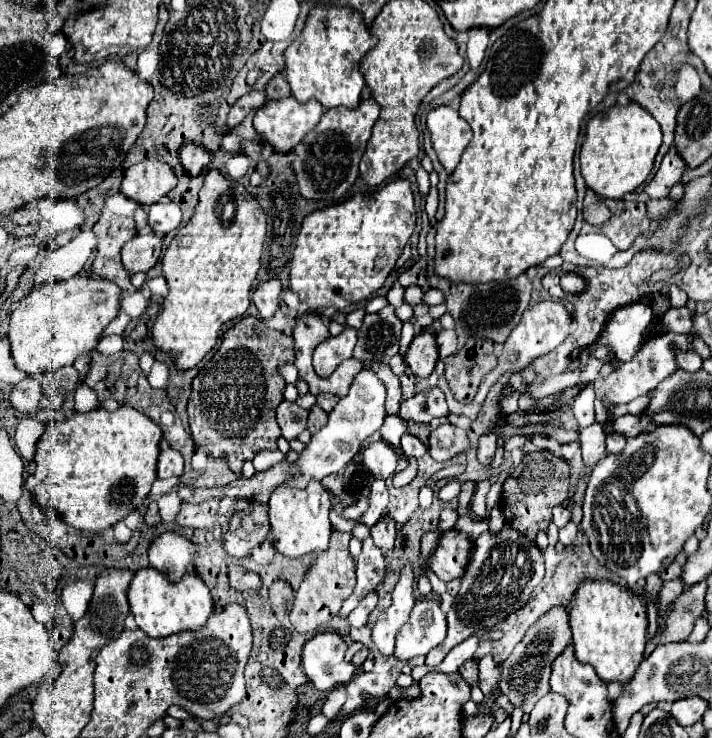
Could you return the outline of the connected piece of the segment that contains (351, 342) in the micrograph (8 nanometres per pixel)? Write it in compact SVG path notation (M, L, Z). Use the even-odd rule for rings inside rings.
M348 326L344 328L342 334L324 340L320 348L314 350L314 360L312 360L318 376L330 376L342 360L352 356L354 346L356 346L356 330Z

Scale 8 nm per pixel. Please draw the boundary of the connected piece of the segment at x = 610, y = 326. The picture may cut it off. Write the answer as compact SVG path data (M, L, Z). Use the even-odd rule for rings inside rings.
M636 302L622 306L610 316L598 344L614 348L616 358L620 362L628 362L640 350L644 342L644 332L652 320L654 316L648 304Z

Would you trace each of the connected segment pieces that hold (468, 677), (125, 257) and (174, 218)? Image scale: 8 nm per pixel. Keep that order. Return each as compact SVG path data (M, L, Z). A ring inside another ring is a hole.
M466 660L460 668L460 674L468 682L468 686L478 686L478 664L474 660Z
M152 232L136 234L120 250L122 264L130 274L148 272L150 268L154 268L154 264L160 260L160 252L162 252L162 240Z
M172 200L156 202L148 210L148 226L162 236L176 230L180 226L180 220L182 220L182 212Z

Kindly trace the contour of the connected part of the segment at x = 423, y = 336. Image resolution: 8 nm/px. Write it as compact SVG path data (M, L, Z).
M420 332L408 352L406 352L406 364L418 378L428 378L438 362L438 348L436 348L436 336L430 332Z

